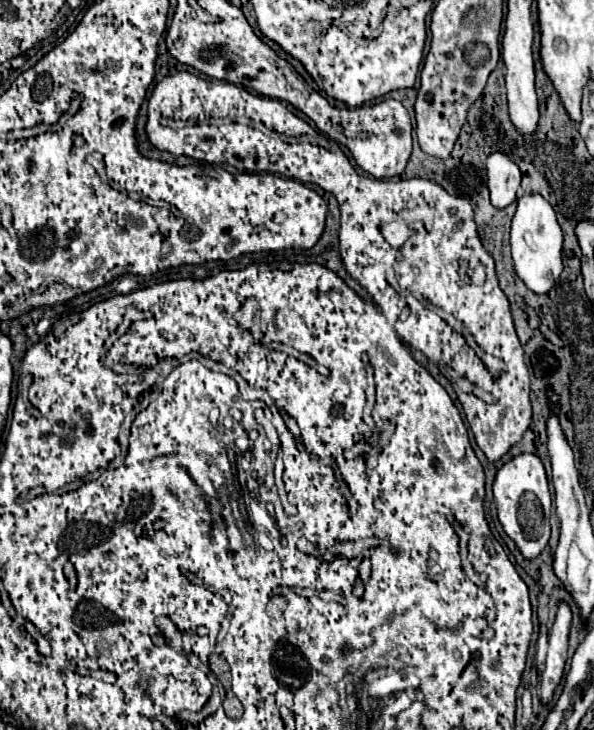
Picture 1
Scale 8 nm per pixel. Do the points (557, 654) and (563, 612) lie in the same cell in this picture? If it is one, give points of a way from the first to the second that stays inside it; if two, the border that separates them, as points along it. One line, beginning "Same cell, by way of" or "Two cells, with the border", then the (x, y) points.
Same cell, by way of (557, 633)

